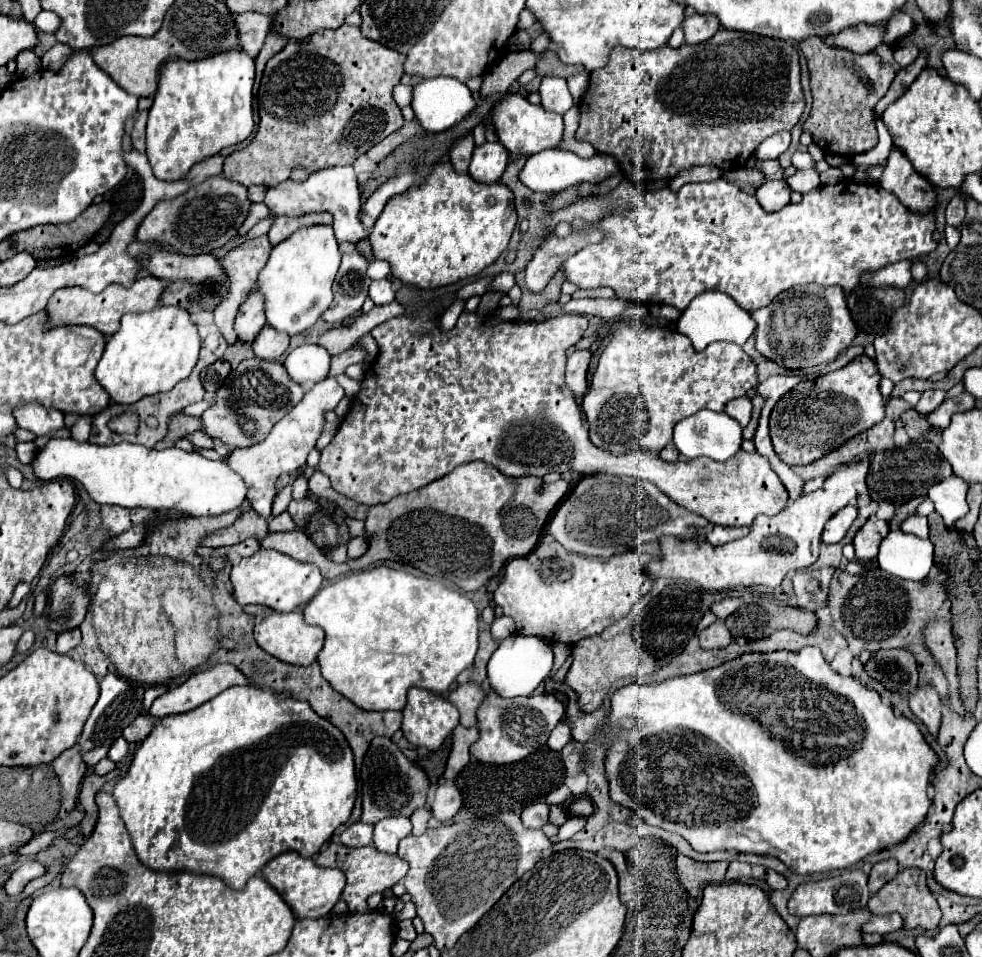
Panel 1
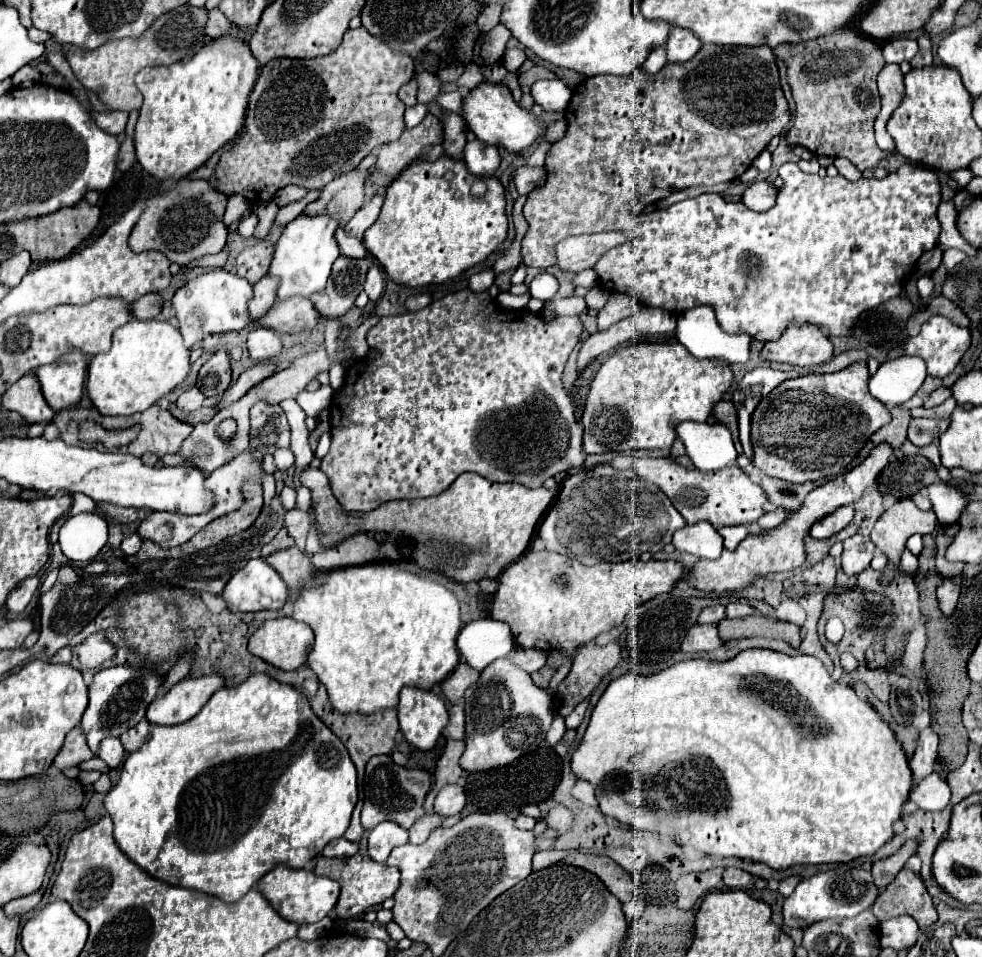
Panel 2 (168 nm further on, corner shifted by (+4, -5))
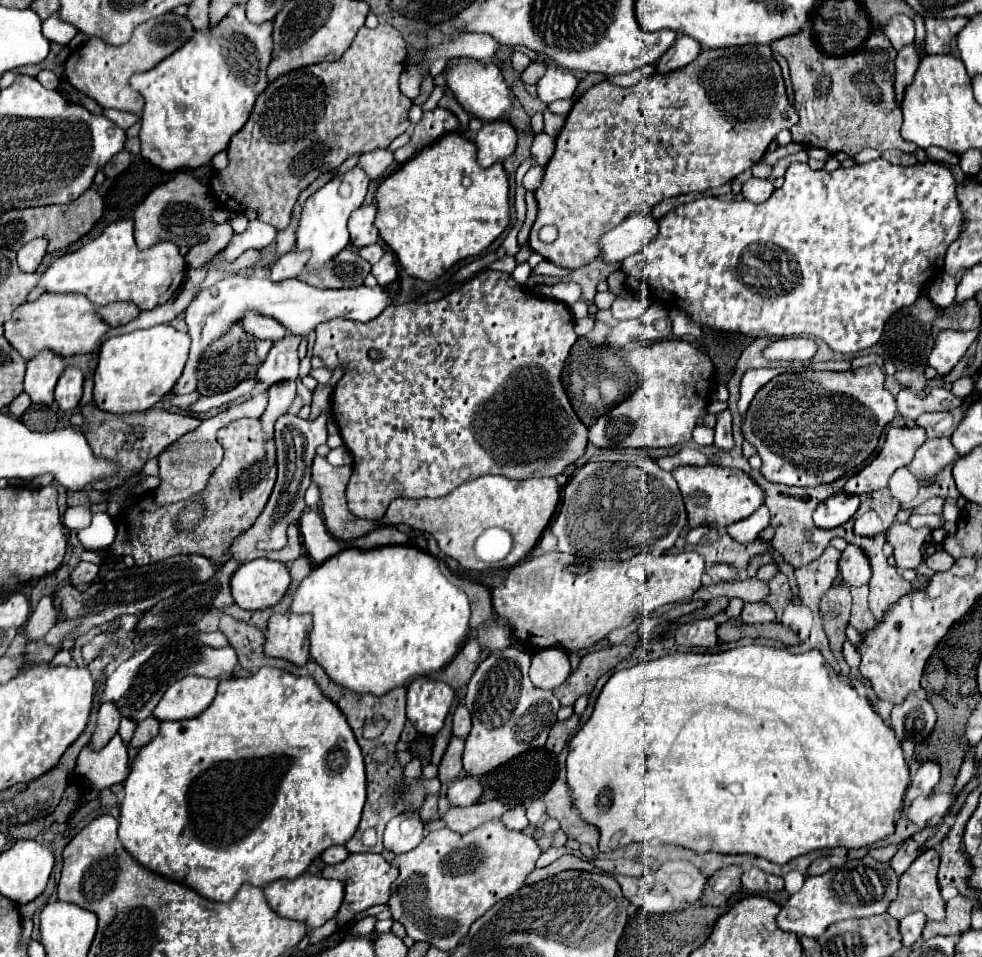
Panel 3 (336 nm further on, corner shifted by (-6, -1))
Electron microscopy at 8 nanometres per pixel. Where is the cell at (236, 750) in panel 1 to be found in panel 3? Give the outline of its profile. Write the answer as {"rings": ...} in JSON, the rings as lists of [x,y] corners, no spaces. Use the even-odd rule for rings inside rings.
{"rings":[[[261,668],[257,674],[249,678],[225,678],[219,682],[217,696],[197,718],[177,720],[177,722],[161,722],[159,734],[139,750],[135,762],[131,764],[131,772],[123,782],[125,798],[121,802],[119,814],[119,840],[123,848],[133,856],[135,862],[145,866],[147,870],[161,874],[173,882],[185,884],[199,892],[203,898],[215,902],[229,902],[235,898],[241,884],[265,886],[273,880],[293,880],[301,876],[307,866],[317,858],[323,850],[335,844],[345,844],[357,830],[361,820],[361,810],[365,804],[365,766],[361,748],[349,728],[341,710],[321,694],[321,688],[309,676],[293,676],[285,670],[277,668]]]}

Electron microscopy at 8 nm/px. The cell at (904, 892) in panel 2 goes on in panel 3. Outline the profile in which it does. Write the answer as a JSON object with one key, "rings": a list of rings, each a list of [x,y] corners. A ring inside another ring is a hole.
{"rings":[[[925,850],[899,878],[897,900],[889,906],[889,914],[897,920],[911,912],[923,912],[929,920],[945,918],[945,902],[937,884],[939,850]]]}

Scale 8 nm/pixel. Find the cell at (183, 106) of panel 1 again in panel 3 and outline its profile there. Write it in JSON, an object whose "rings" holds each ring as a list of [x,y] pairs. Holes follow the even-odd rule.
{"rings":[[[235,4],[219,24],[203,32],[195,32],[195,36],[189,38],[185,46],[177,48],[173,56],[167,56],[147,72],[131,76],[129,86],[145,100],[139,130],[141,156],[161,170],[173,172],[181,168],[201,168],[209,164],[217,152],[225,150],[231,136],[247,122],[257,96],[267,88],[267,66],[273,52],[271,32],[273,22],[251,24],[245,16],[245,4]]]}

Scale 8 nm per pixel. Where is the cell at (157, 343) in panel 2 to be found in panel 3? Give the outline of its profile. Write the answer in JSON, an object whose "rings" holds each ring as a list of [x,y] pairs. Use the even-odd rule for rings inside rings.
{"rings":[[[169,324],[107,338],[101,346],[93,377],[93,401],[97,408],[111,414],[129,414],[145,412],[155,406],[179,380],[187,362],[189,344],[189,334],[183,334]]]}

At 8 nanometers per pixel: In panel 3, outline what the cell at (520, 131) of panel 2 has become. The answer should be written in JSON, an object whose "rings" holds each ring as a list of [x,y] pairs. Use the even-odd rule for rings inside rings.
{"rings":[[[459,58],[459,62],[449,62],[443,72],[447,78],[447,86],[453,90],[457,102],[465,110],[469,110],[473,116],[485,122],[493,122],[493,120],[501,120],[511,108],[511,90],[503,80],[501,70],[493,62],[481,62],[475,58]]]}

